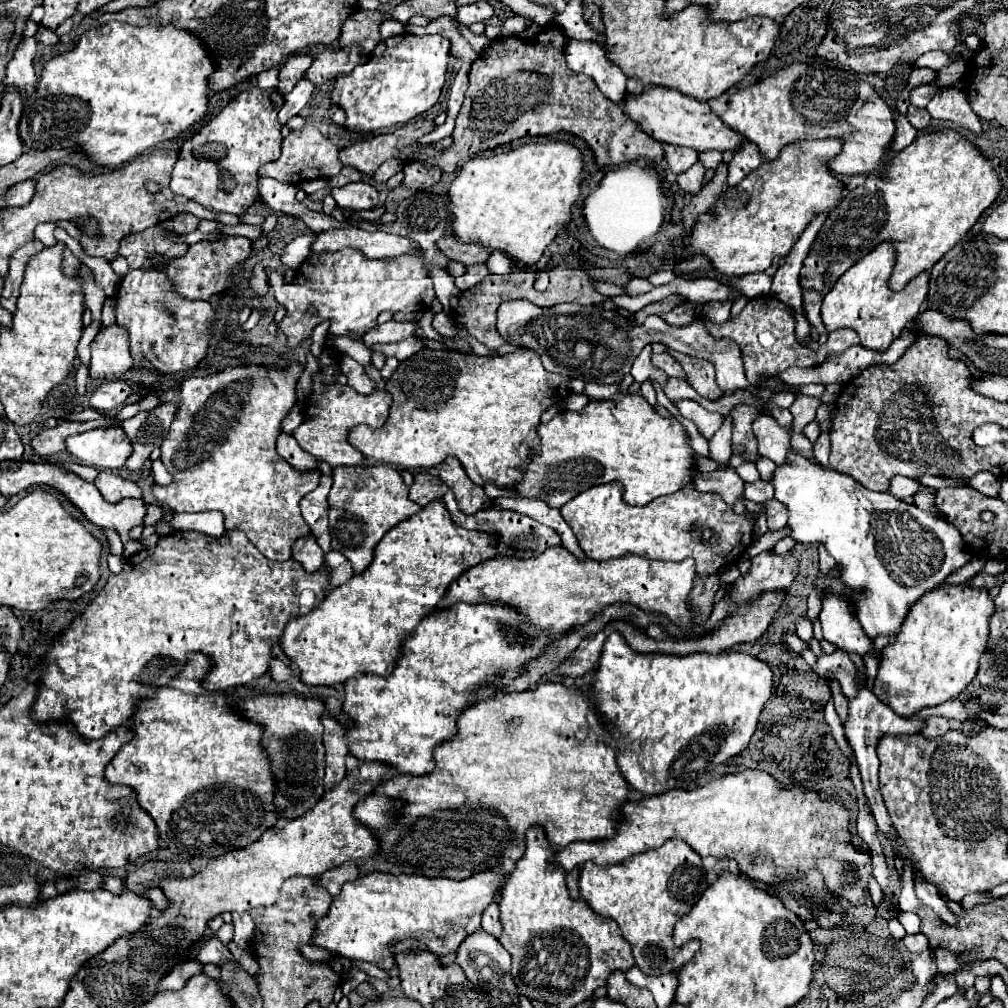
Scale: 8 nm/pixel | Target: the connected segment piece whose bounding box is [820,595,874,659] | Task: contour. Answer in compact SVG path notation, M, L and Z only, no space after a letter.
M824 595L820 623L824 639L834 643L836 647L848 653L856 653L862 659L870 651L874 651L874 641L864 635L864 629L860 627L852 605L846 599L840 599L840 595Z

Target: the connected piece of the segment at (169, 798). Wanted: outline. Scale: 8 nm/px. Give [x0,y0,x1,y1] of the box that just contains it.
[106,655,278,863]

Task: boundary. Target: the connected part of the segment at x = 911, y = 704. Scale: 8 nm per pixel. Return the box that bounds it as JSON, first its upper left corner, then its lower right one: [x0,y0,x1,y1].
[872,583,994,717]

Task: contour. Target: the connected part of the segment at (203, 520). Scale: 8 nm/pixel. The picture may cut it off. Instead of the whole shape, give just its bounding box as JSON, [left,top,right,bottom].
[166,511,226,537]

